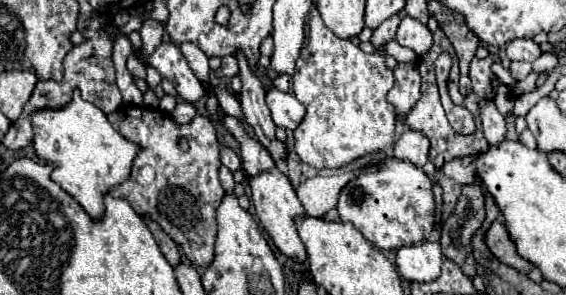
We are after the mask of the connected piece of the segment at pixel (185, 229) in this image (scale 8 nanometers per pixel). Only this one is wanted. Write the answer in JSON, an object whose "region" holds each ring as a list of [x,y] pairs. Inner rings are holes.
{"region":[[[122,106],[118,112],[110,114],[110,124],[120,130],[120,134],[136,144],[140,150],[132,162],[132,174],[126,182],[110,188],[114,198],[124,198],[142,216],[150,214],[160,228],[170,234],[186,258],[198,266],[208,268],[214,260],[214,240],[216,240],[216,208],[220,206],[224,188],[218,178],[220,168],[220,144],[216,138],[214,122],[208,116],[196,116],[190,124],[176,124],[168,112],[160,108],[146,106]],[[184,138],[190,150],[180,150],[178,140]],[[150,164],[156,170],[156,180],[150,186],[140,186],[136,174],[142,166]]]}

